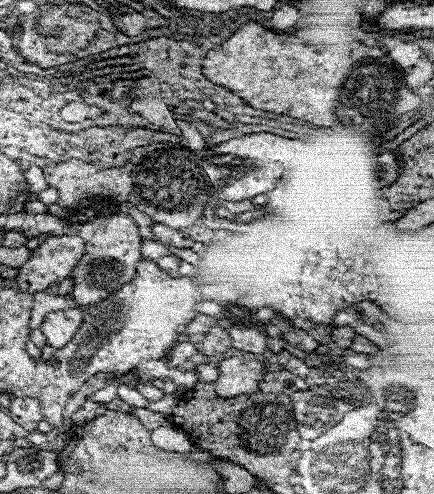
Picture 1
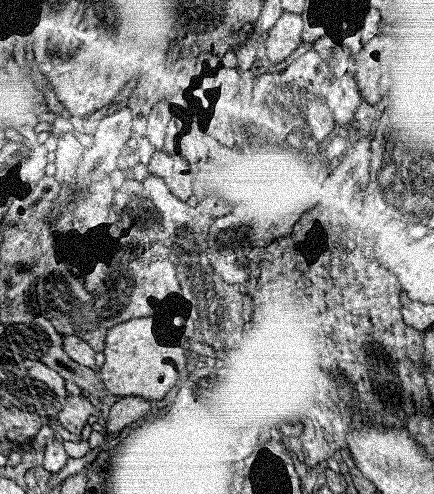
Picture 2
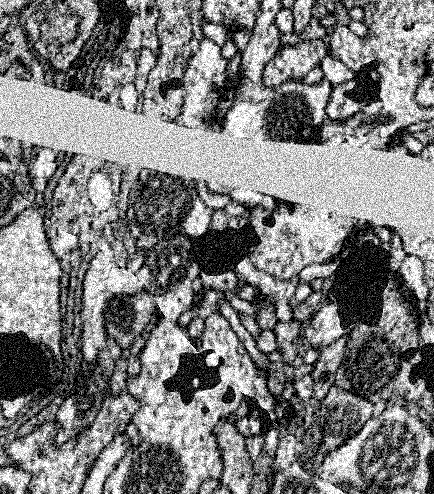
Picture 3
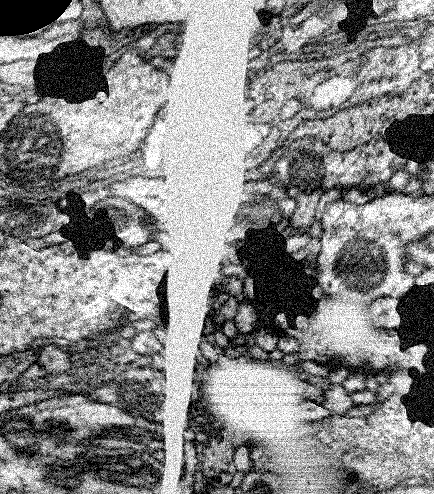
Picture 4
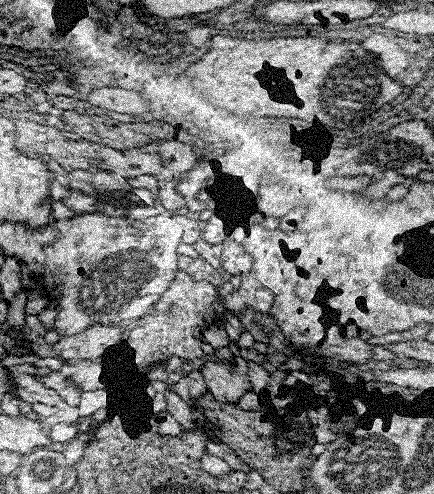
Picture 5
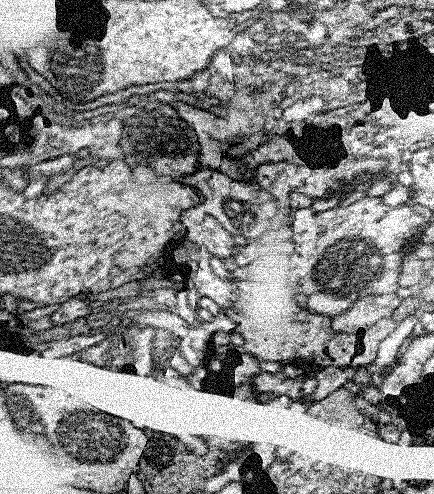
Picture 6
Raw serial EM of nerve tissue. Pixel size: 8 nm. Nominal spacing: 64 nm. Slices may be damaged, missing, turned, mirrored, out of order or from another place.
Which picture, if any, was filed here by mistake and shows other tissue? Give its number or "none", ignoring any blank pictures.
2

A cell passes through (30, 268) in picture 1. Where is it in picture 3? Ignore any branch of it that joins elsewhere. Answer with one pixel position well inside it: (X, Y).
(294, 61)

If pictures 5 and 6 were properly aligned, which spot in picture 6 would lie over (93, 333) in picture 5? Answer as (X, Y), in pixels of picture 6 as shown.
(366, 302)

